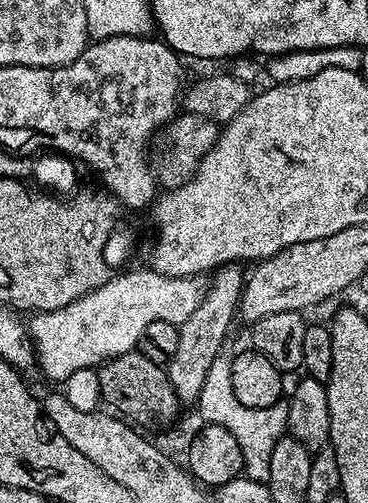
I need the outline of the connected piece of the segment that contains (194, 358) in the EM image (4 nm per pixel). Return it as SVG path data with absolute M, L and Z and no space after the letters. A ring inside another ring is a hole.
M228 263L219 266L210 274L207 294L201 299L197 311L185 319L179 326L177 335L177 351L169 358L166 366L167 378L175 390L176 398L180 402L198 402L201 387L205 383L205 375L209 375L209 367L220 360L223 349L223 340L231 329L231 320L237 317L238 307L243 298L245 273L238 264Z

